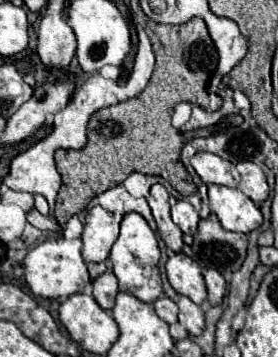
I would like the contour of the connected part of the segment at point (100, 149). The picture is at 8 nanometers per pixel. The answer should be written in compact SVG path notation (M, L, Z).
M190 19L182 25L148 21L146 33L150 35L156 55L156 67L142 95L96 111L88 123L88 145L80 151L58 149L54 155L58 173L62 175L62 189L56 197L54 211L58 223L66 223L72 215L84 211L94 195L120 185L134 171L164 177L184 197L196 193L196 185L180 161L180 151L184 147L182 133L170 125L170 117L174 107L182 101L198 103L208 111L222 106L219 96L206 91L210 79L208 71L214 71L218 53L202 19Z

